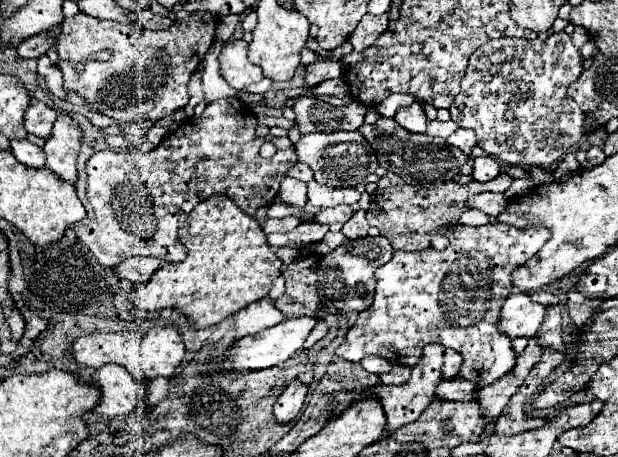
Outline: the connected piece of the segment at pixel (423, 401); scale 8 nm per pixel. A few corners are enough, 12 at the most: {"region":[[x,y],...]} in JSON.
{"region":[[428,345],[404,385],[340,391],[330,419],[376,397],[386,415],[382,437],[412,423],[434,401],[444,347]]}

